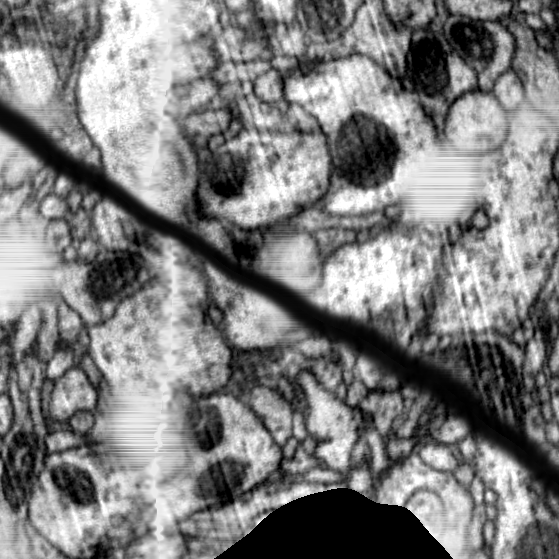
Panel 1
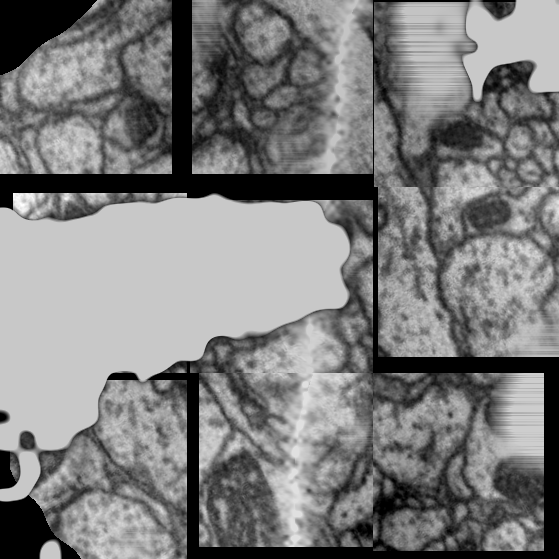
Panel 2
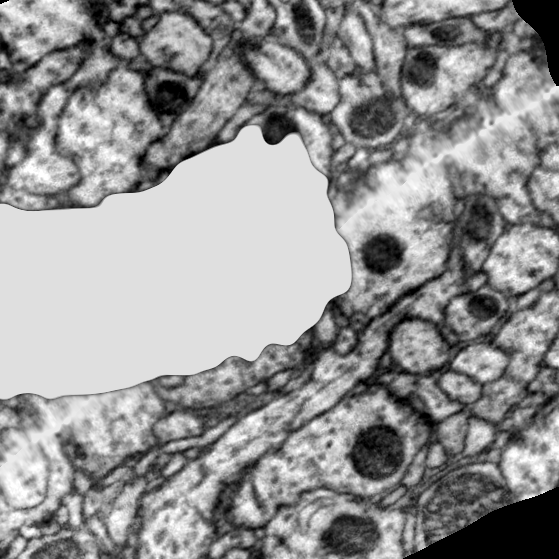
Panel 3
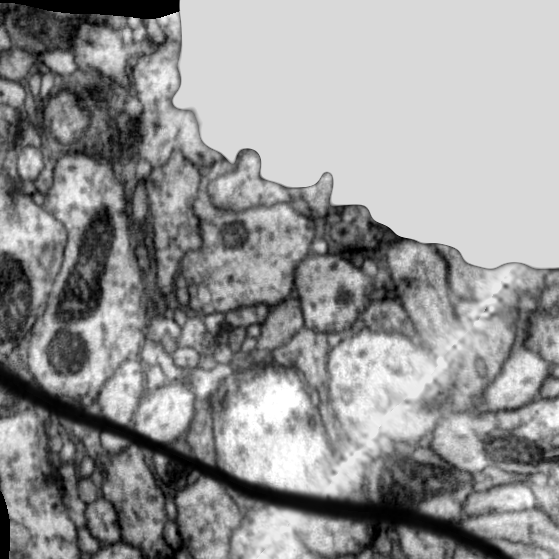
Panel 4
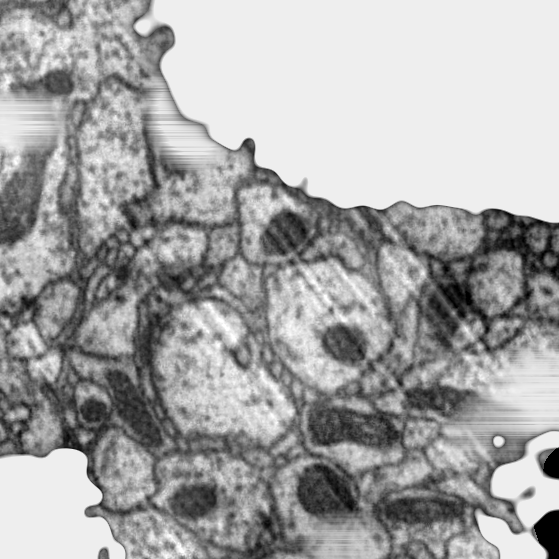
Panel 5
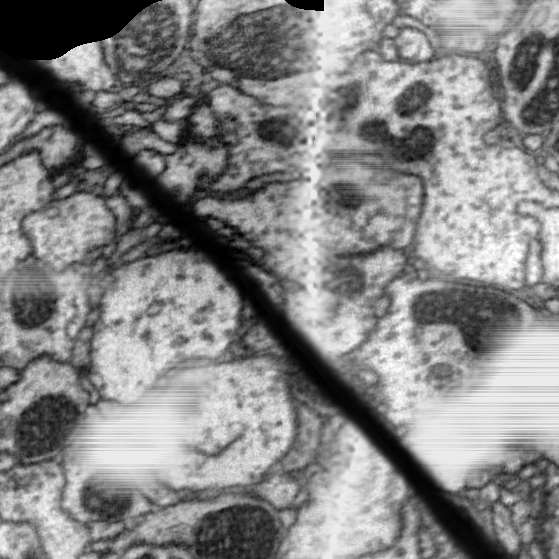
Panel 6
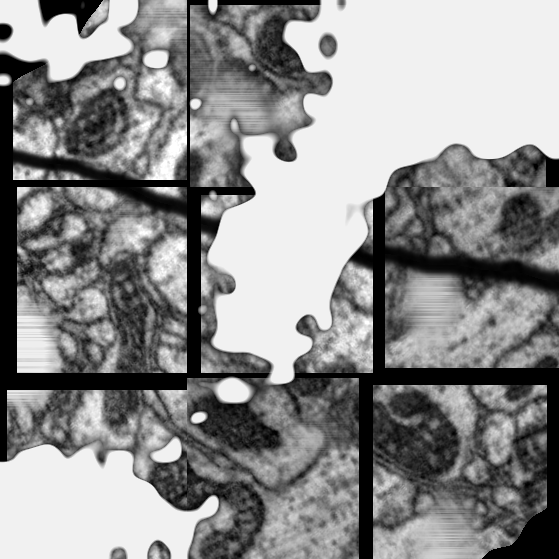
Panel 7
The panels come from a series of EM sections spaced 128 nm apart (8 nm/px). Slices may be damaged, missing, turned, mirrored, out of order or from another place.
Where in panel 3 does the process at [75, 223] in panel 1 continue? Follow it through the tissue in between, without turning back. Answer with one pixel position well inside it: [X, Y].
[131, 25]

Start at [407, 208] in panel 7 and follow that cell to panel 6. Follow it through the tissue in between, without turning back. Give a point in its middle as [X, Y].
[304, 447]

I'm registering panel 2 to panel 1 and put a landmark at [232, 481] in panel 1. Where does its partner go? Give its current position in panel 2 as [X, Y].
[513, 480]

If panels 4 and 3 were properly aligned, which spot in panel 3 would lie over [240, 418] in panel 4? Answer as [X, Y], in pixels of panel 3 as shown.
[378, 266]

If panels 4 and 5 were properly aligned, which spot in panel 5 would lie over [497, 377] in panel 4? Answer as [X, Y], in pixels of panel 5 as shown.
[415, 329]

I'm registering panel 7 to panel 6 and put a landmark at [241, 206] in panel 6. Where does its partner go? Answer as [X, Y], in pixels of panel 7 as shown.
[182, 367]

